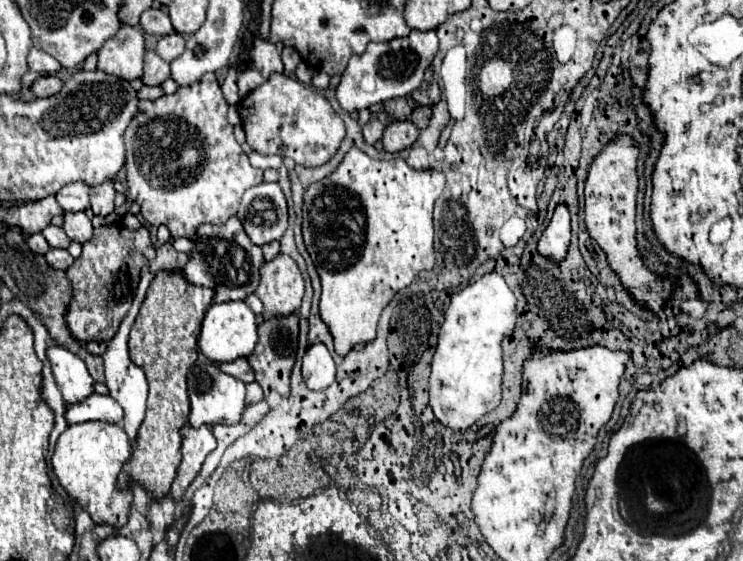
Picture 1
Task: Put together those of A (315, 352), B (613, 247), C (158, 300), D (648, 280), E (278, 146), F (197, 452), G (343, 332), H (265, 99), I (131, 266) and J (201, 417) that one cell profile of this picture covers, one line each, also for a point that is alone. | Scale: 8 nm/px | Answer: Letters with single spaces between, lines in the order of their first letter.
A
B D
C
E H
F
G
I
J

